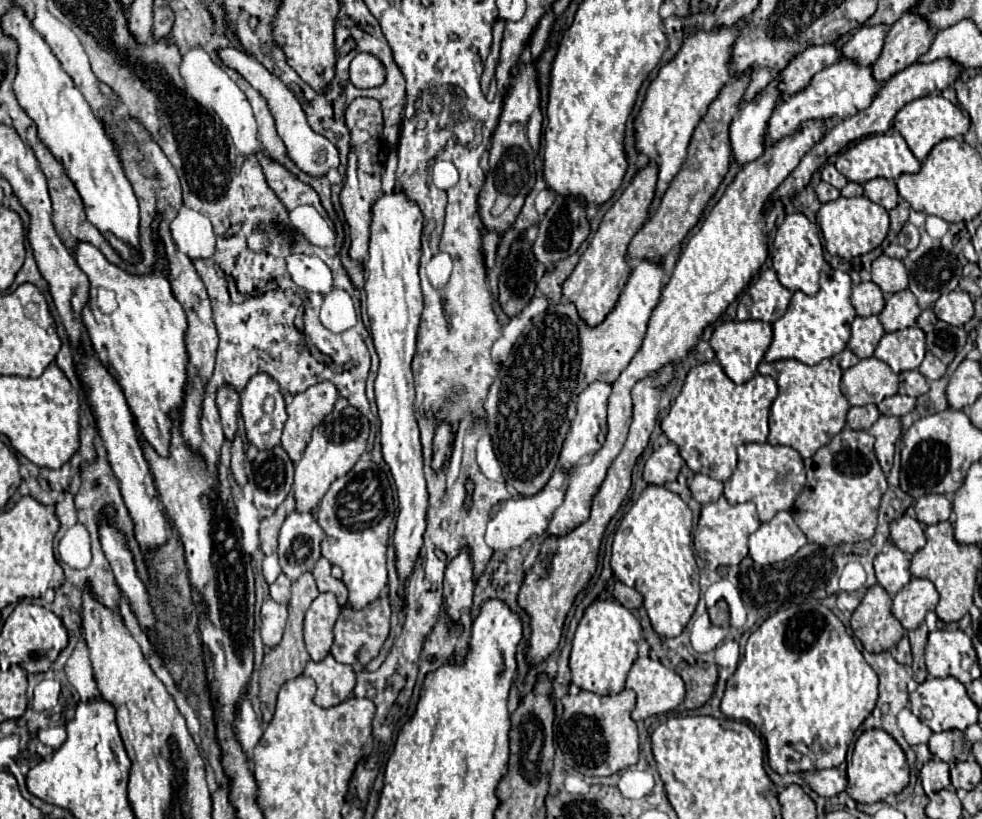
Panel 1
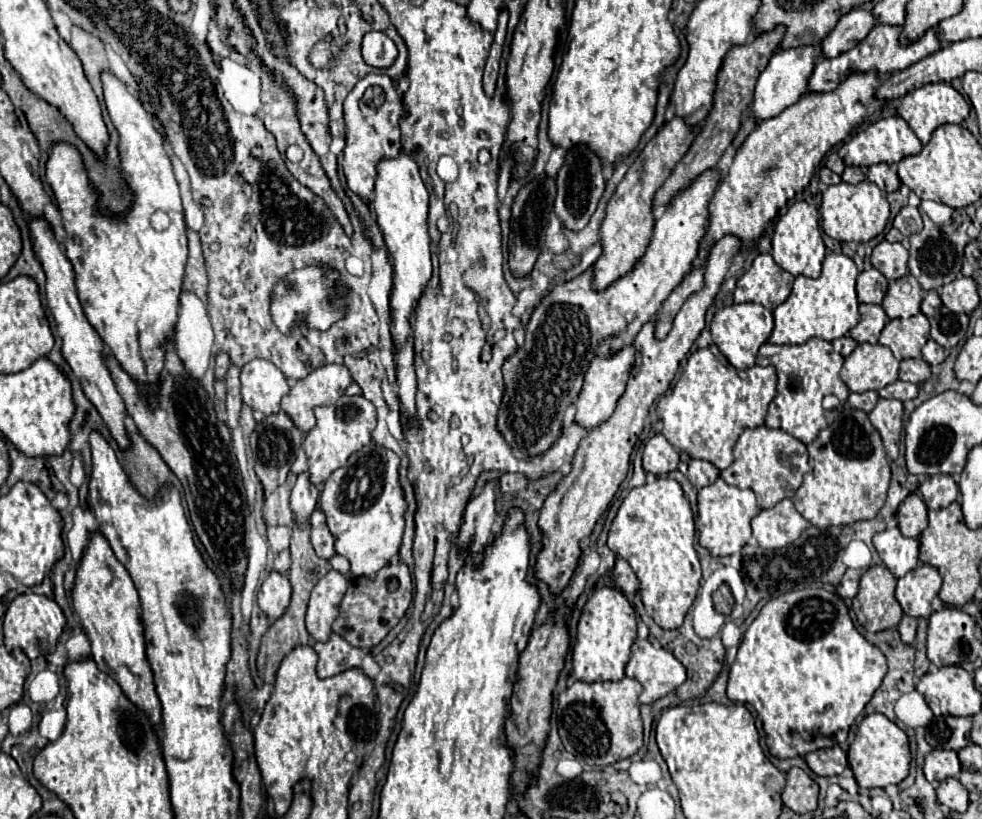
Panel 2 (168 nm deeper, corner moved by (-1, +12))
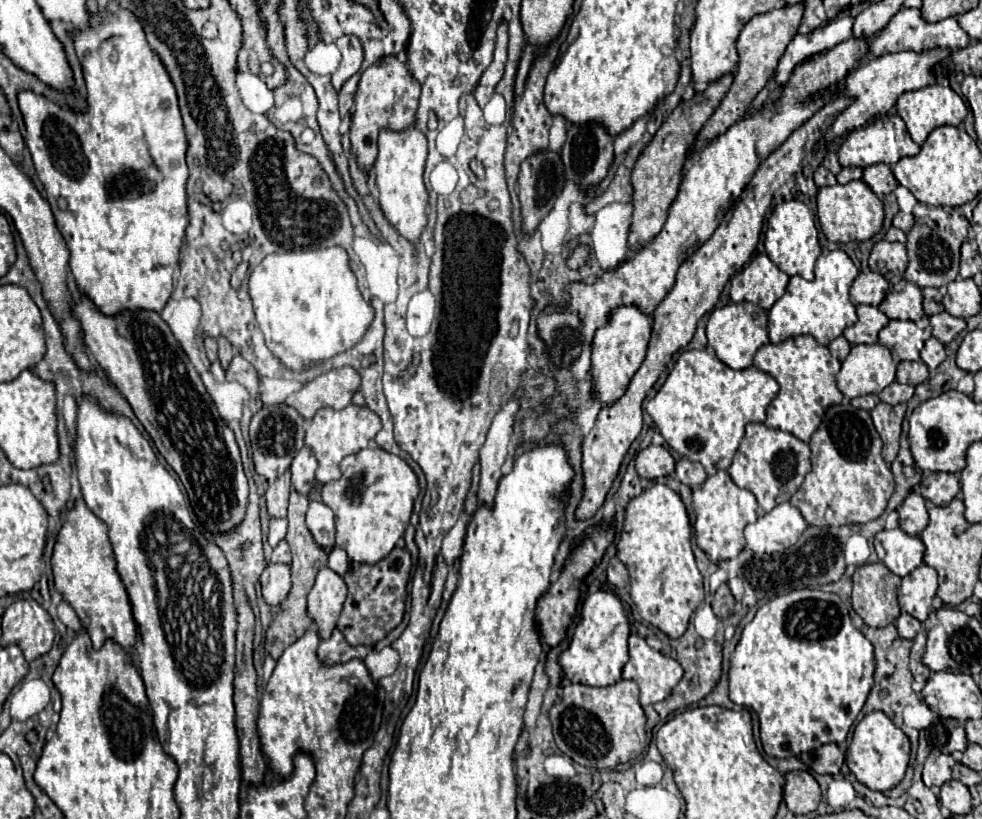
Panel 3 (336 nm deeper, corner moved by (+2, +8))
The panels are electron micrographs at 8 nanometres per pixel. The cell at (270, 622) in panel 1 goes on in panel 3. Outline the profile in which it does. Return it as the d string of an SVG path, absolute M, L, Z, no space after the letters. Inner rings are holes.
M268 564L266 570L260 576L262 584L262 594L264 600L272 606L278 608L278 604L288 596L292 588L292 578L290 578L290 566L288 564Z

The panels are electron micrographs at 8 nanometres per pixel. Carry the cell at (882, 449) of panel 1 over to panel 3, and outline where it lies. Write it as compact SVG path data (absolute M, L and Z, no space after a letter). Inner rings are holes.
M880 402L880 404L872 410L874 426L876 426L880 438L884 440L882 456L884 456L884 460L886 460L888 464L890 464L890 462L896 458L896 454L898 454L898 444L900 444L904 414L906 414L906 404L890 406L890 404L886 404L886 402Z

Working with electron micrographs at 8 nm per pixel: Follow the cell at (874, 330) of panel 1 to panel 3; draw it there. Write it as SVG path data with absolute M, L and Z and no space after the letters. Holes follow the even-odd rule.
M858 306L858 322L844 330L844 338L850 344L874 344L878 342L878 332L890 322L884 312L876 306Z

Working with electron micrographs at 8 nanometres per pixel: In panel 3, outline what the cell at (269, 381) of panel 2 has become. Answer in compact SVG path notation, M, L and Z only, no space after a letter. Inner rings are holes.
M234 354L234 358L230 360L226 372L226 380L236 380L240 384L246 386L246 390L250 392L252 398L258 398L260 394L260 382L258 382L258 374L254 370L254 366L250 362L246 362L240 354Z

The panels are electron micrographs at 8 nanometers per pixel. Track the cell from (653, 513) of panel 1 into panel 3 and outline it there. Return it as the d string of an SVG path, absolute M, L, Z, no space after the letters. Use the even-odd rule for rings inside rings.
M654 484L652 488L630 500L626 508L624 530L616 546L618 558L630 572L630 598L634 600L638 614L652 626L660 628L668 638L680 638L686 632L692 612L704 600L702 574L698 572L695 556L690 548L690 532L690 519L680 496L666 484Z

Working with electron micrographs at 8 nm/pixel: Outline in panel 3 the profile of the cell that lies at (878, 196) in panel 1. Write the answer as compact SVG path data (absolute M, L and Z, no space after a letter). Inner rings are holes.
M874 164L864 170L862 178L878 198L884 198L886 194L894 192L898 188L898 180L892 174L892 168L888 164Z

